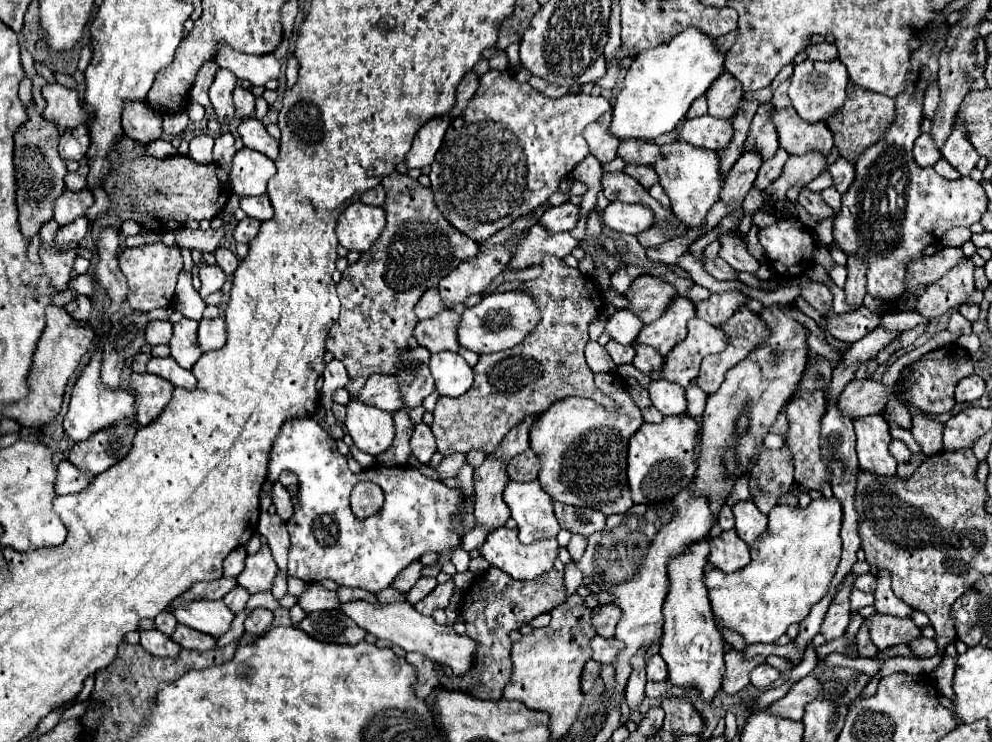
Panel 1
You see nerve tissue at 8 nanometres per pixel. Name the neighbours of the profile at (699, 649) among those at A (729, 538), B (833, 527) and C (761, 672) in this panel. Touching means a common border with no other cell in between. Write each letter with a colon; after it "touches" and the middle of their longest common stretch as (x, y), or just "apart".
A: touches (709, 549)
B: touches (708, 597)
C: apart

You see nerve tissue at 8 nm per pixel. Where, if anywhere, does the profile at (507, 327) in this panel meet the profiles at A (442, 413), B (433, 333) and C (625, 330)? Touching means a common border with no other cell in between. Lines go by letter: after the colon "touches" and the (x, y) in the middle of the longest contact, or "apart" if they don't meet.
A: touches (529, 332)
B: touches (456, 333)
C: apart

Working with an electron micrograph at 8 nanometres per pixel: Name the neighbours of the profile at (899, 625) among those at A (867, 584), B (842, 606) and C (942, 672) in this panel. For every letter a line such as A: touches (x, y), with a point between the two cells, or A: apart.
A: apart
B: apart
C: apart

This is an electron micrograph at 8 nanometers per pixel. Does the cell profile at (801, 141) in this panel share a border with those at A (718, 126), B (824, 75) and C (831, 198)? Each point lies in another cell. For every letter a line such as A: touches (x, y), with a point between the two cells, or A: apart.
A: apart
B: touches (803, 118)
C: apart

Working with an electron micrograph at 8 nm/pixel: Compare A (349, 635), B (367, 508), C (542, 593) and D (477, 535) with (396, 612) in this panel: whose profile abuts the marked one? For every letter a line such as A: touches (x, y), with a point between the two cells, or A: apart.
A: touches (350, 618)
B: apart
C: touches (473, 656)
D: apart

